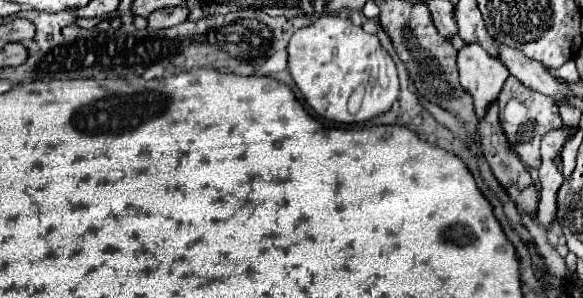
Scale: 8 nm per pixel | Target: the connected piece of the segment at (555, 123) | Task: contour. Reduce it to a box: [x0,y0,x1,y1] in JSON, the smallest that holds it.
[497,75,563,169]

